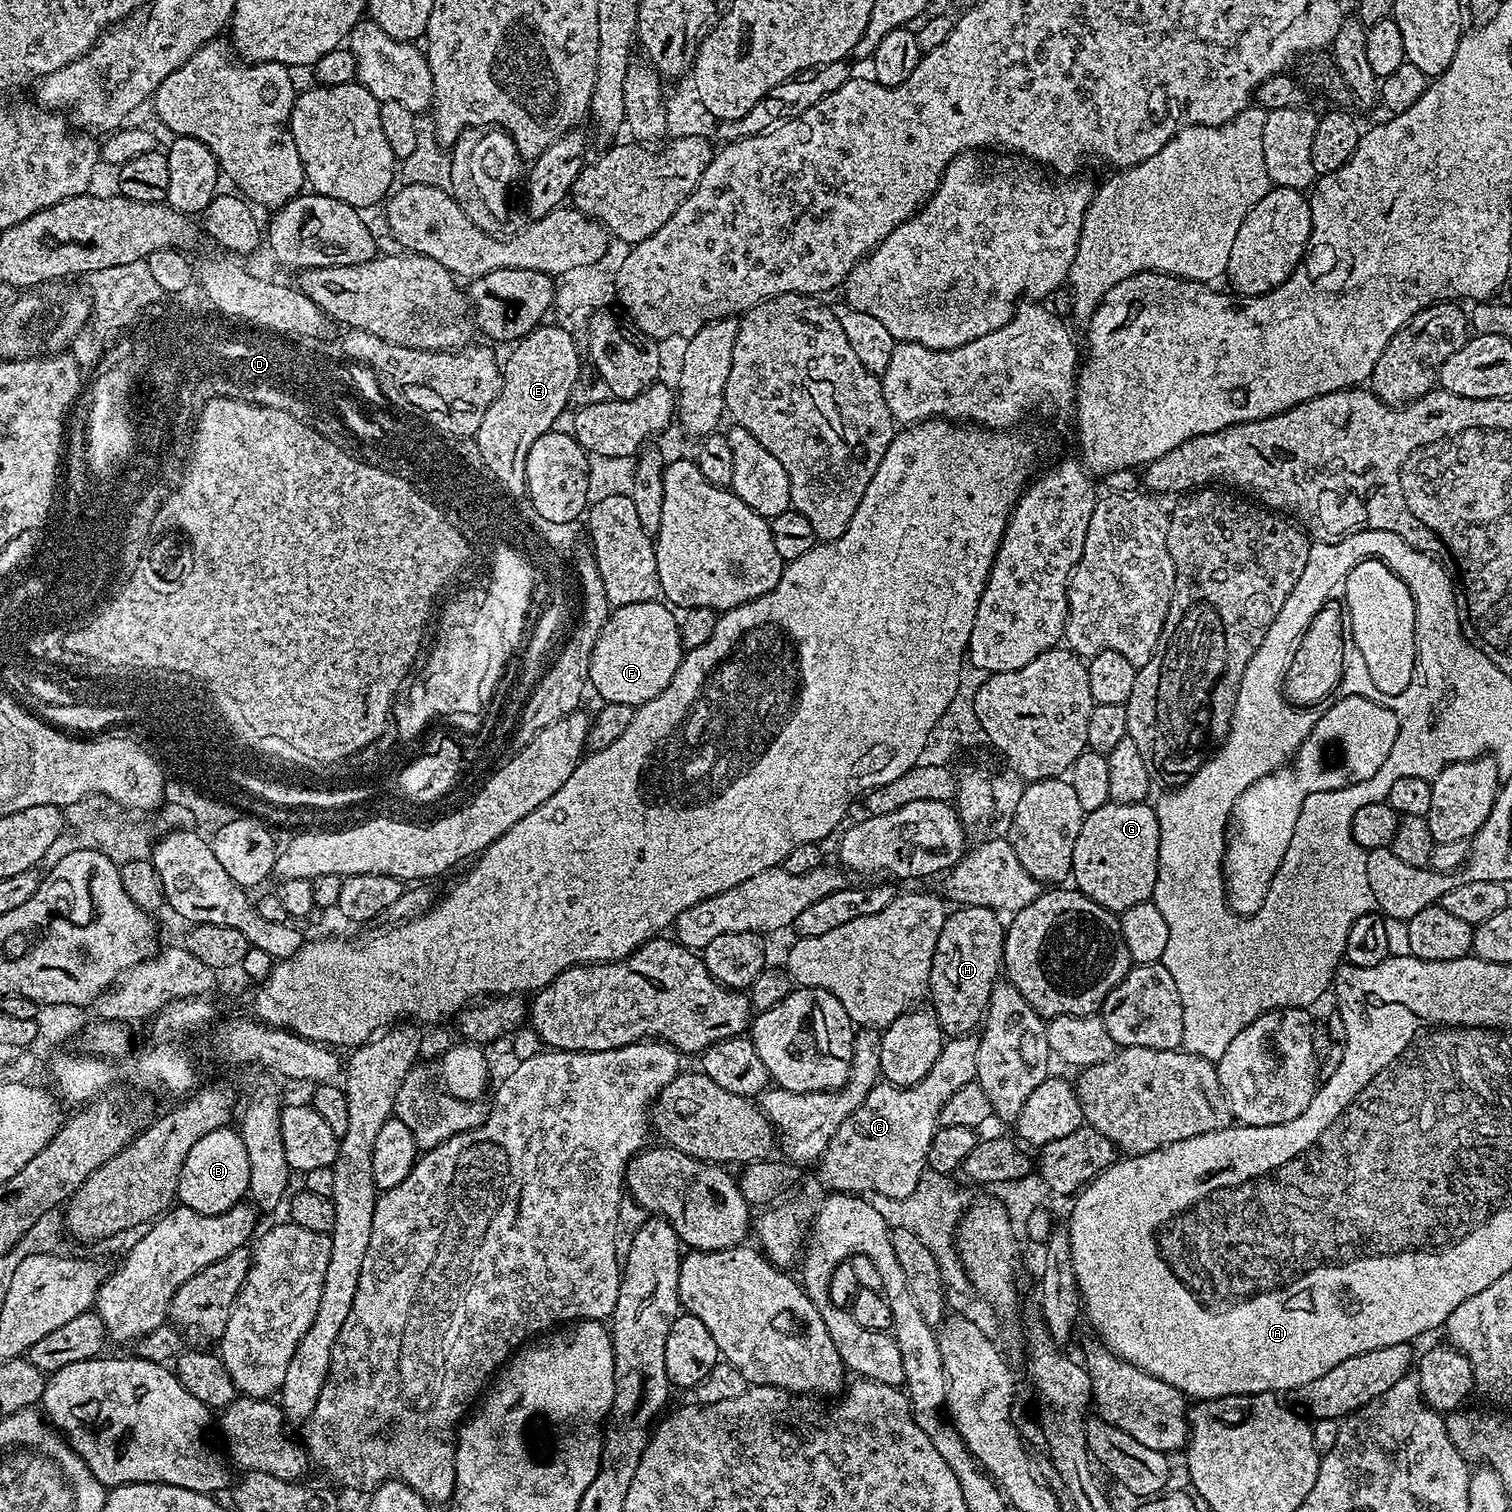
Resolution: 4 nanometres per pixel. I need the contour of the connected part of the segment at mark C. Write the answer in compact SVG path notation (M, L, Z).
M972 1034L951 1037L922 1082L909 1088L877 1082L862 1106L838 1126L818 1161L820 1180L828 1190L853 1194L877 1192L897 1200L913 1193L928 1167L930 1142L940 1123L942 1106L946 1106L954 1090L962 1090L962 1086L975 1081L979 1045L979 1039Z

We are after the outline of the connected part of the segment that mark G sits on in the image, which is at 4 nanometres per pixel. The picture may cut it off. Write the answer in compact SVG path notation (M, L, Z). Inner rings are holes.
M1109 802L1085 815L1082 830L1078 830L1078 842L1074 842L1071 875L1075 887L1081 894L1098 902L1098 906L1119 914L1125 912L1130 906L1138 906L1138 902L1151 900L1157 878L1158 818L1156 809L1151 803L1114 804Z

